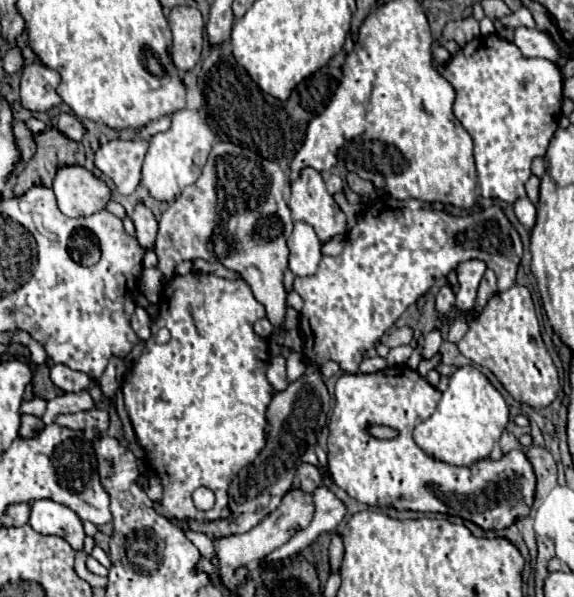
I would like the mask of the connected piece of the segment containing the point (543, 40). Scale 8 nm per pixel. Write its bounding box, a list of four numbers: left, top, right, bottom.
[513,27,557,63]

